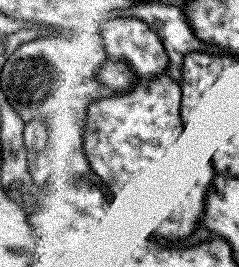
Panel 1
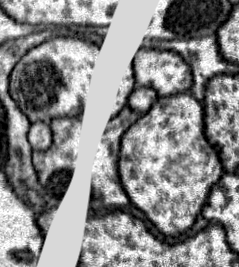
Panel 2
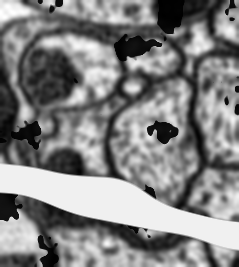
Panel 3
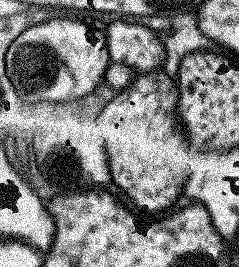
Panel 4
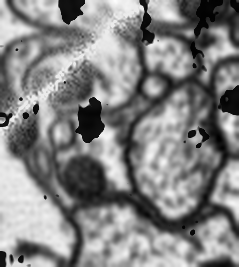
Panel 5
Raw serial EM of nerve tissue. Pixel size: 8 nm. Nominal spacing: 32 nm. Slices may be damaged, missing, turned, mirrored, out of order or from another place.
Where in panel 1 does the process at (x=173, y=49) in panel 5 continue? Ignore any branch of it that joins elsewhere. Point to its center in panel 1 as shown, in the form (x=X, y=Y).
(x=139, y=47)

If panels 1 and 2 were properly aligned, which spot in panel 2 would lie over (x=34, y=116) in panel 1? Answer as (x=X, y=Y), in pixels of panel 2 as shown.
(x=39, y=117)

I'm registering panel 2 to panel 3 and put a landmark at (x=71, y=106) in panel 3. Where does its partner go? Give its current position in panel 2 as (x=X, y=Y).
(x=62, y=113)

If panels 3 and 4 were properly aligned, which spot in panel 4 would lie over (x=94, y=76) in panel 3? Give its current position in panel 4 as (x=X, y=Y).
(x=78, y=64)

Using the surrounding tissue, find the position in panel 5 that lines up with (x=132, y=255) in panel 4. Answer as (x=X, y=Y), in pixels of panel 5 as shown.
(x=155, y=264)

